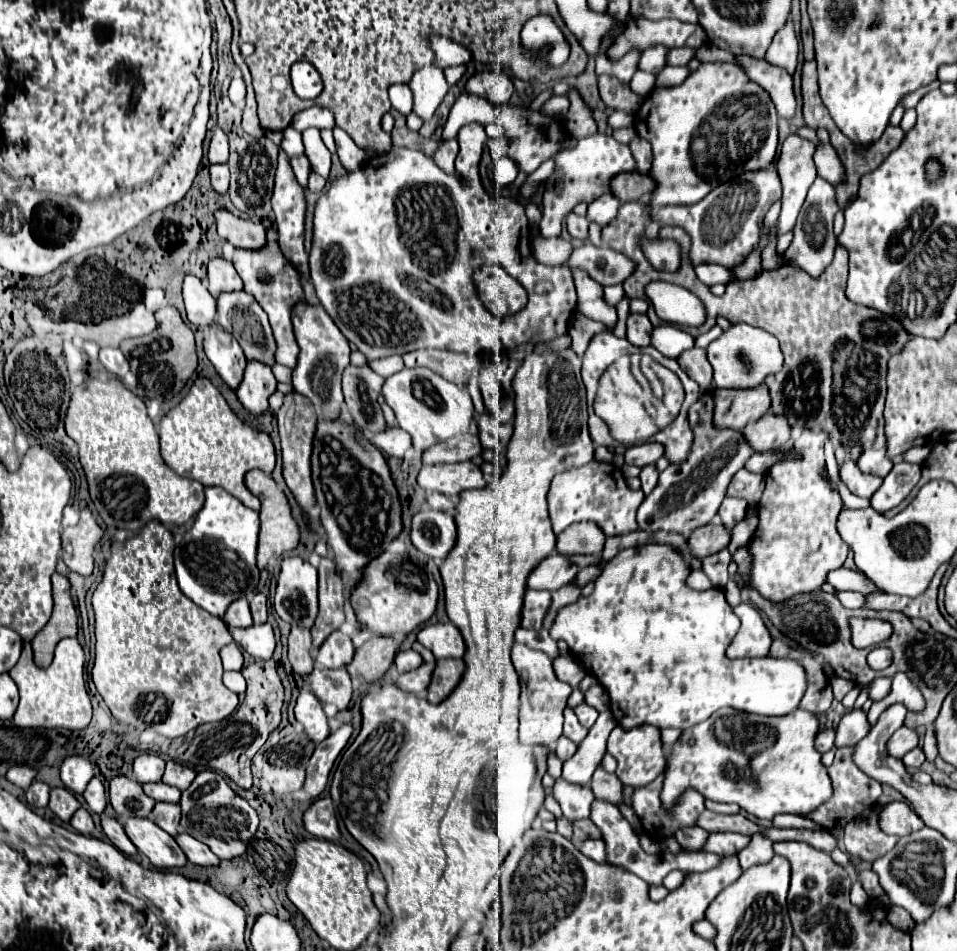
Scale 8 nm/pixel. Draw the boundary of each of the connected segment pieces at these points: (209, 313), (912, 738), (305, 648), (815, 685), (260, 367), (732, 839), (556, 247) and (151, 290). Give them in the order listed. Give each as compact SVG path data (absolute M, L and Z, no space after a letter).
M194 275L184 277L184 303L190 323L206 329L216 315L216 299L208 293L208 289L202 285L202 281Z
M900 727L888 741L888 753L892 757L902 759L910 749L918 745L918 733L910 727Z
M292 627L290 637L288 637L288 659L292 663L294 673L308 675L312 671L314 659L312 659L312 637L310 637L310 629Z
M776 639L770 655L774 655L774 657L792 657L792 659L800 661L806 667L808 689L806 689L806 695L804 695L804 699L800 703L802 709L806 709L810 713L816 713L816 715L822 713L822 711L828 711L828 707L834 701L834 695L832 695L830 679L822 671L822 663L812 661L812 657L808 653L792 649L784 641L780 641L780 639Z
M248 361L244 369L244 379L236 389L240 403L254 415L268 411L268 397L276 391L276 379L266 363Z
M710 833L706 839L706 847L702 847L704 851L716 853L716 855L736 855L738 851L742 851L746 845L750 843L750 837L746 835L738 835L738 833Z
M538 235L532 241L532 251L534 257L542 263L542 265L552 265L552 267L560 267L564 265L564 261L568 259L570 251L572 251L572 243L564 237L556 237L556 239L546 239L542 235Z
M146 287L143 291L143 299L144 305L151 312L156 312L162 305L162 300L166 293L164 294L164 289L160 289L160 287Z

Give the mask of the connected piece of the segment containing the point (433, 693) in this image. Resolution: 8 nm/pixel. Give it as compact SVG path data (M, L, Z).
M440 659L436 663L432 683L428 687L428 701L434 705L444 701L454 691L454 687L460 683L462 673L464 673L462 659Z

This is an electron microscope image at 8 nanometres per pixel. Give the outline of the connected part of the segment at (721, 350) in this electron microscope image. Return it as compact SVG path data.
M736 323L728 331L724 331L716 341L708 347L708 361L714 367L714 385L744 389L756 387L764 383L768 373L778 373L782 369L782 351L778 347L778 339L764 329L750 327L746 323Z

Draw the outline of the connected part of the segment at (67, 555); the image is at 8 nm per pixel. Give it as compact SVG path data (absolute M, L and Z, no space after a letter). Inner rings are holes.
M90 509L82 511L78 525L66 527L62 533L62 561L70 571L90 575L94 569L94 547L102 539L104 529L96 523Z

